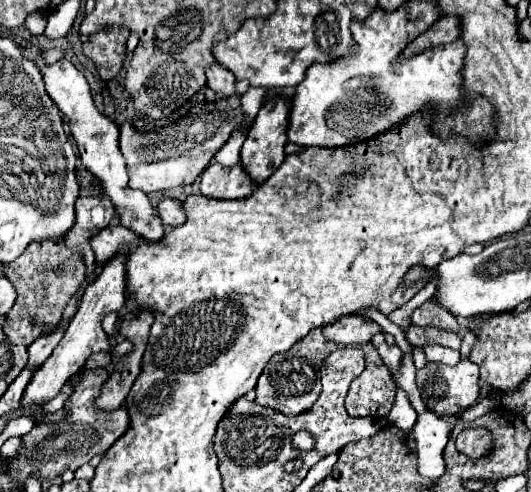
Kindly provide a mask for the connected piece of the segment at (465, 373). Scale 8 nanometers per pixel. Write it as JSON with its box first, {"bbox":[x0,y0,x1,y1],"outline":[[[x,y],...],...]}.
{"bbox":[417,359,479,415],"outline":[[[469,359],[459,361],[455,367],[443,363],[427,363],[417,371],[417,387],[425,405],[437,415],[459,415],[479,397],[479,369]]]}

